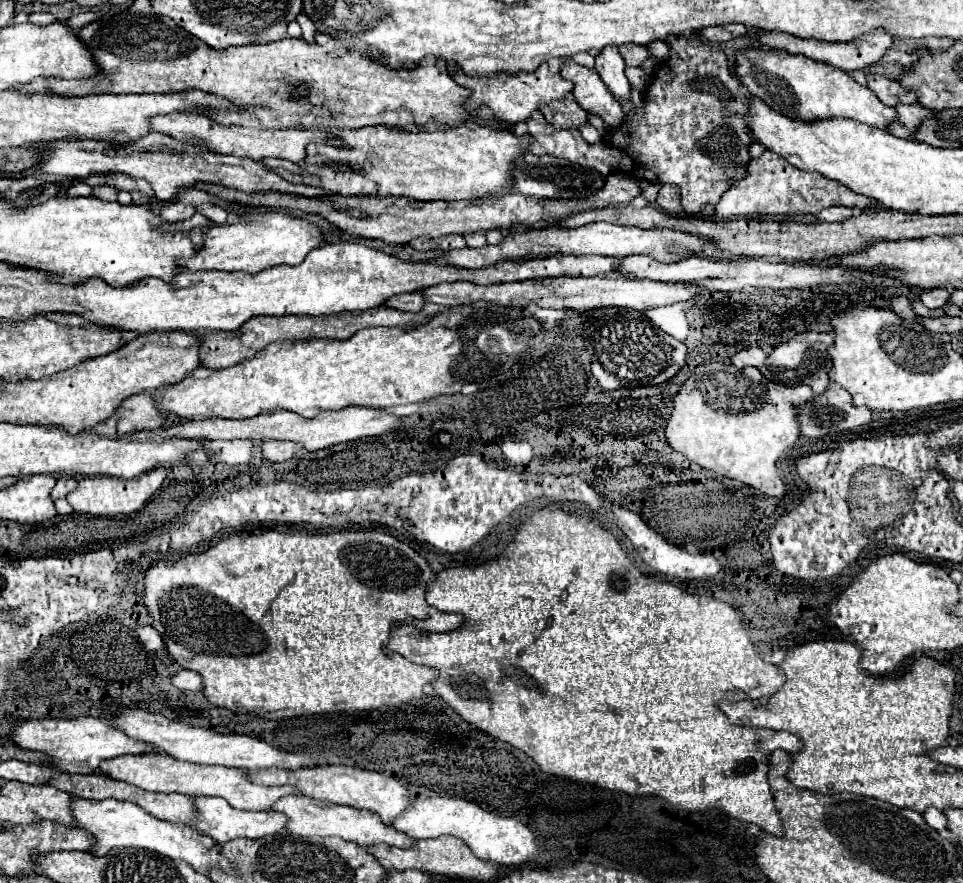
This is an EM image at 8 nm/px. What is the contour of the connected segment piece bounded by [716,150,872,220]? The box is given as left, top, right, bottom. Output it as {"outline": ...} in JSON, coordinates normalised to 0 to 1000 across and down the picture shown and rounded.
{"outline":[[[795,170],[789,179],[779,179],[777,195],[773,204],[766,204],[752,217],[748,229],[744,231],[744,247],[783,247],[783,245],[827,245],[827,242],[843,242],[847,245],[852,238],[862,233],[881,233],[881,236],[903,236],[906,224],[893,222],[876,208],[856,202],[847,195],[833,195],[818,186],[814,179]]]}

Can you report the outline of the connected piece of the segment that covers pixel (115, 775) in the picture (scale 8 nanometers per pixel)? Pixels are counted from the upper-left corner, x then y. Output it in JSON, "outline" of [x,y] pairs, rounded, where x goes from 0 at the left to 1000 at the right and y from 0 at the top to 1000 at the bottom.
{"outline":[[[154,852],[154,854],[135,854],[135,856],[123,856],[116,861],[108,861],[102,870],[116,883],[127,883],[137,890],[156,895],[156,897],[187,897],[193,901],[228,901],[237,906],[241,915],[247,917],[280,917],[280,913],[299,899],[307,899],[305,890],[268,890],[262,888],[251,872],[235,870],[235,867],[208,867],[197,863],[181,861],[179,856],[166,854],[166,852]]]}

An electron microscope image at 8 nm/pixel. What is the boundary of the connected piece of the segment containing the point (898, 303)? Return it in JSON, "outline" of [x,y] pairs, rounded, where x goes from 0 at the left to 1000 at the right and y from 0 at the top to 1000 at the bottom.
{"outline":[[[926,335],[920,344],[922,344],[924,351],[930,353],[933,358],[943,360],[943,362],[949,362],[949,353],[947,353],[947,349],[945,349],[945,340],[943,340],[941,335]]]}

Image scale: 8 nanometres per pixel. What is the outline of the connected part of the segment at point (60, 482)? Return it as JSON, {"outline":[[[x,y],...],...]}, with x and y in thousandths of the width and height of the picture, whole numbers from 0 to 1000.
{"outline":[[[62,539],[58,544],[58,550],[54,553],[54,566],[60,566],[60,564],[69,564],[71,557],[75,557],[77,553],[81,550],[81,546],[73,539]]]}

